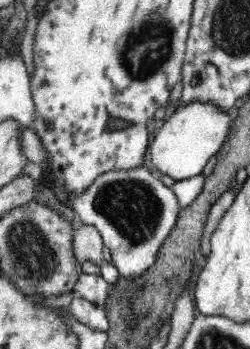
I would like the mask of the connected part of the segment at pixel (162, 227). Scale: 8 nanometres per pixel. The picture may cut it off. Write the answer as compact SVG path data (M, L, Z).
M142 166L108 170L108 172L98 176L94 183L82 193L64 189L56 181L50 181L48 175L44 177L42 184L53 193L60 205L72 209L78 224L90 225L99 230L105 246L110 248L113 264L119 270L119 276L126 278L130 278L130 276L138 277L144 270L148 270L154 265L159 248L175 227L181 209L172 188L168 188L160 182L157 172L150 173Z

